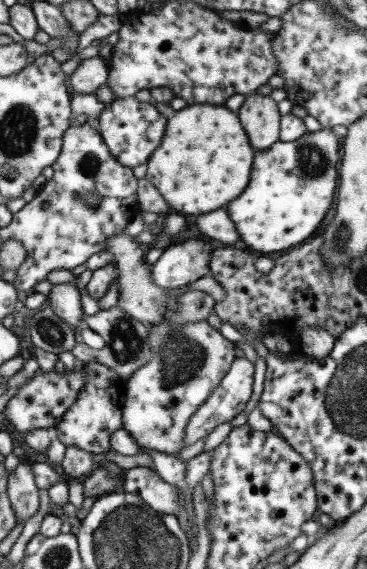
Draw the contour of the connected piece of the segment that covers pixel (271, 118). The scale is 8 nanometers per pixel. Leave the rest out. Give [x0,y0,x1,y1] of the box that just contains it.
[239,93,281,150]

